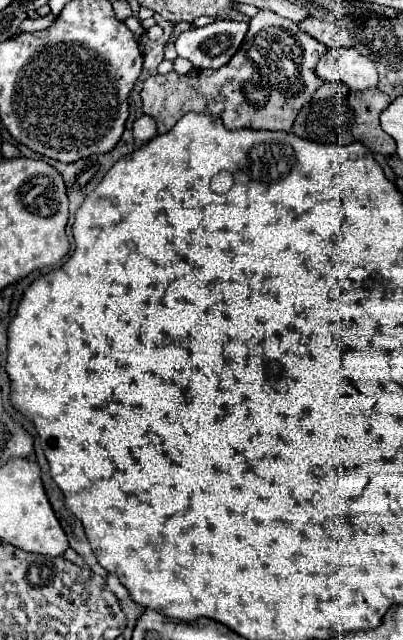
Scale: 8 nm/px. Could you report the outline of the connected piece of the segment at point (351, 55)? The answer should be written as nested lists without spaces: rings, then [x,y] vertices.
[[[331,48],[321,56],[315,72],[323,80],[347,84],[357,92],[377,86],[375,64],[355,48]]]

